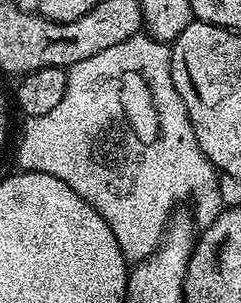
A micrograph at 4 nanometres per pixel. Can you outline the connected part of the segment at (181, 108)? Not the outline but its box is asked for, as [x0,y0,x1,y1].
[18,35,225,263]

